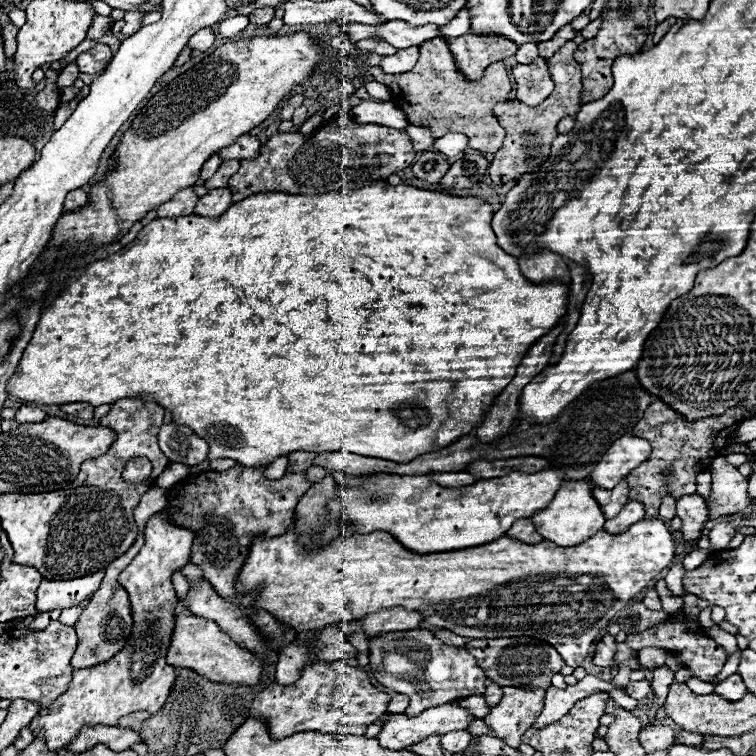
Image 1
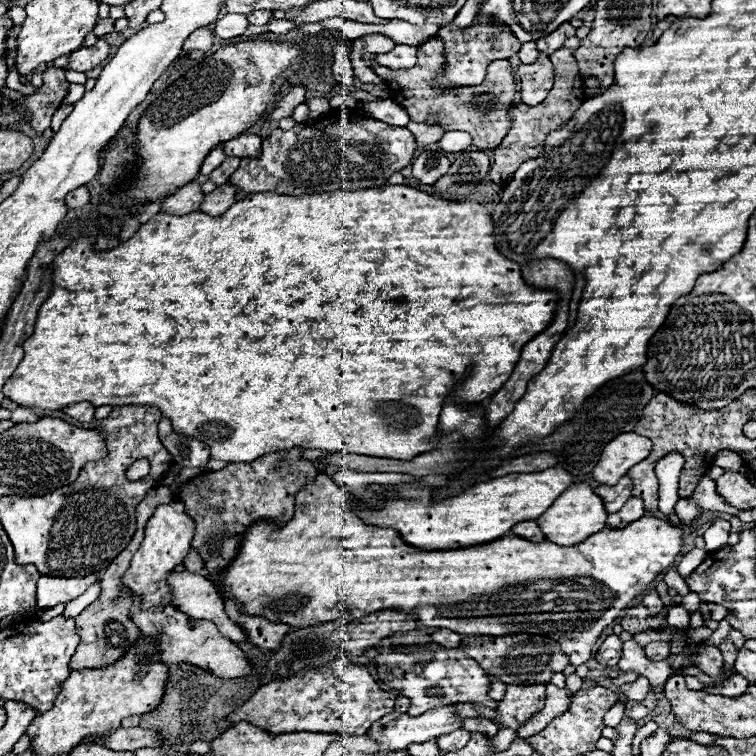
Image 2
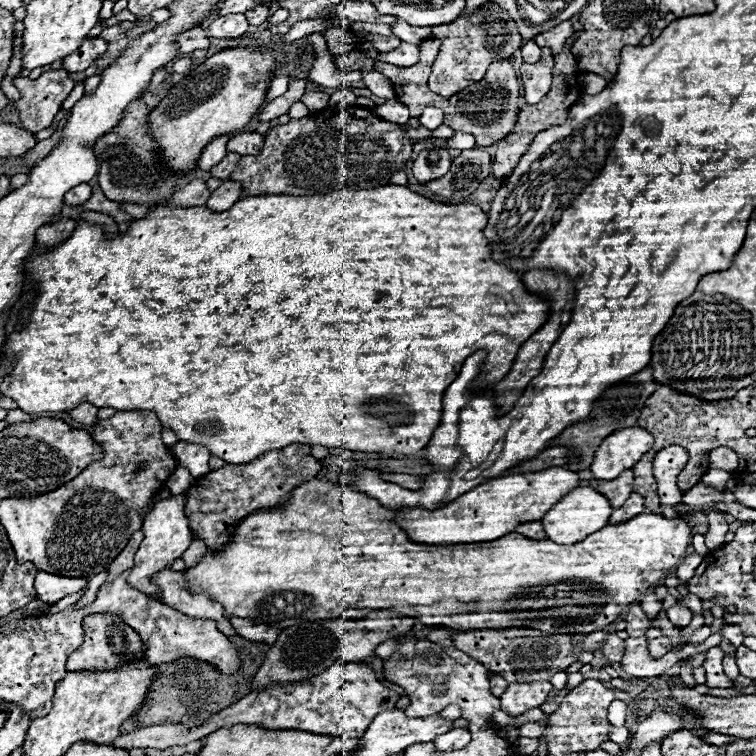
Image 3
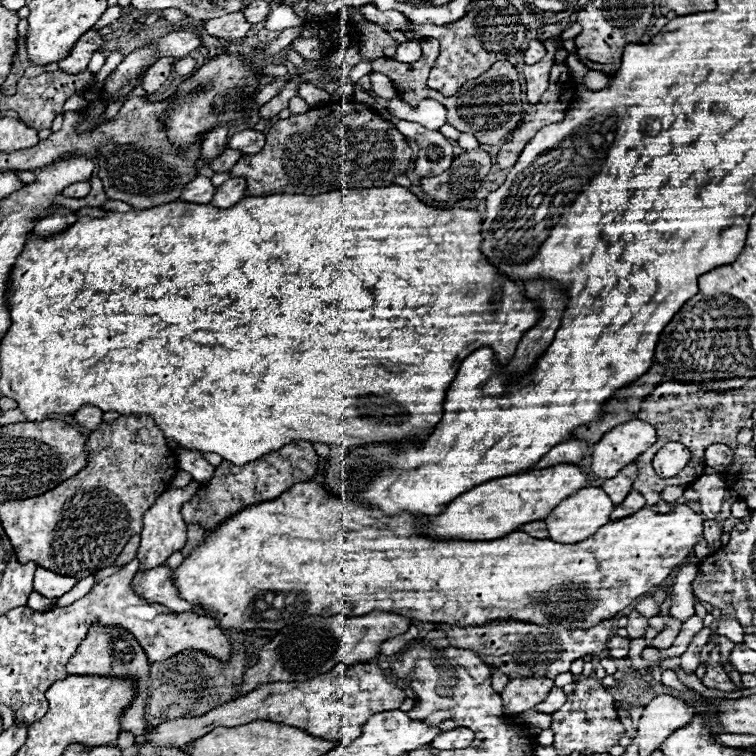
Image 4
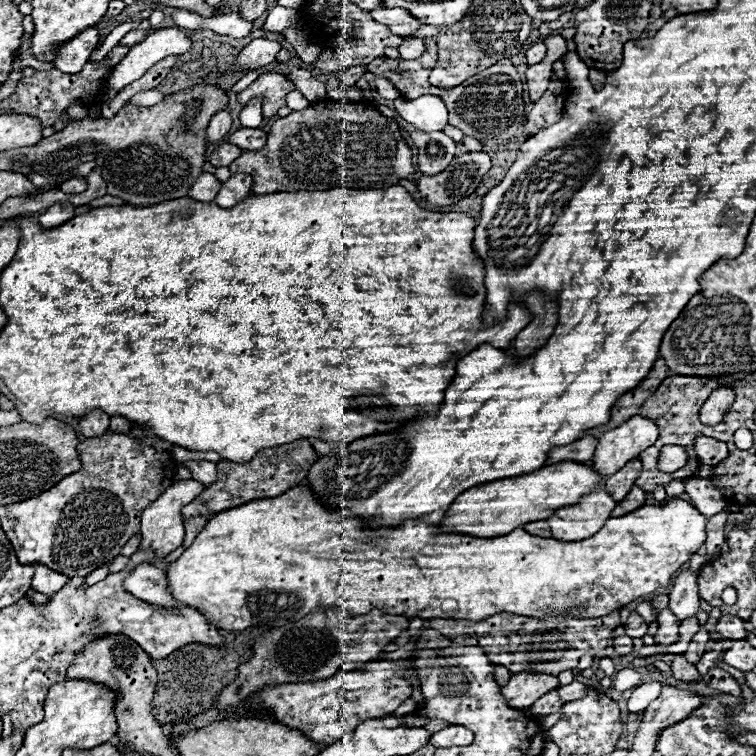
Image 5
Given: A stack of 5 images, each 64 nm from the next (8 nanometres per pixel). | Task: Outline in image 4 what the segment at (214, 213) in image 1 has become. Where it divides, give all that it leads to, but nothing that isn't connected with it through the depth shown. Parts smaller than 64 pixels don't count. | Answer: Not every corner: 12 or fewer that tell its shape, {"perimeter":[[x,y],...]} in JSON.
{"perimeter":[[230,178],[216,188],[210,204],[230,208],[244,198],[244,178]]}

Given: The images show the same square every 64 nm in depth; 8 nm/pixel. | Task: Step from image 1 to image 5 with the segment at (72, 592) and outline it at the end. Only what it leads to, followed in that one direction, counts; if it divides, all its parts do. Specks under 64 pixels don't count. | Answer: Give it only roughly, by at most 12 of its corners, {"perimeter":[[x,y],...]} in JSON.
{"perimeter":[[36,564],[32,588],[52,596],[68,584],[68,576]]}

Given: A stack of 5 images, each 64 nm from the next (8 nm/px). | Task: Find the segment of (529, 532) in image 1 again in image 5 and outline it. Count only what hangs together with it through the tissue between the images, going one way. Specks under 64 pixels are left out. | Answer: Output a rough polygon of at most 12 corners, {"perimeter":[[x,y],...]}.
{"perimeter":[[546,520],[528,522],[522,526],[528,534],[550,536]]}

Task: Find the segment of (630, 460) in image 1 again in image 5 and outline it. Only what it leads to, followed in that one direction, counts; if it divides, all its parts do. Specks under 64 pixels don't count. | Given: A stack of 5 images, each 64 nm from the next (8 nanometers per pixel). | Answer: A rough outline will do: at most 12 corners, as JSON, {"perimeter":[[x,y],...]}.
{"perimeter":[[632,416],[598,438],[594,468],[616,474],[658,438],[652,420]]}

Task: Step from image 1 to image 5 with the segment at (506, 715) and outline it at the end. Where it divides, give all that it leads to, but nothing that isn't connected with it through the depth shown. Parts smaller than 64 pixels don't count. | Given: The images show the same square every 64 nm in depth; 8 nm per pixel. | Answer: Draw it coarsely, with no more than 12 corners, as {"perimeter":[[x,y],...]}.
{"perimeter":[[514,674],[502,696],[510,708],[528,710],[558,686],[556,676]]}

